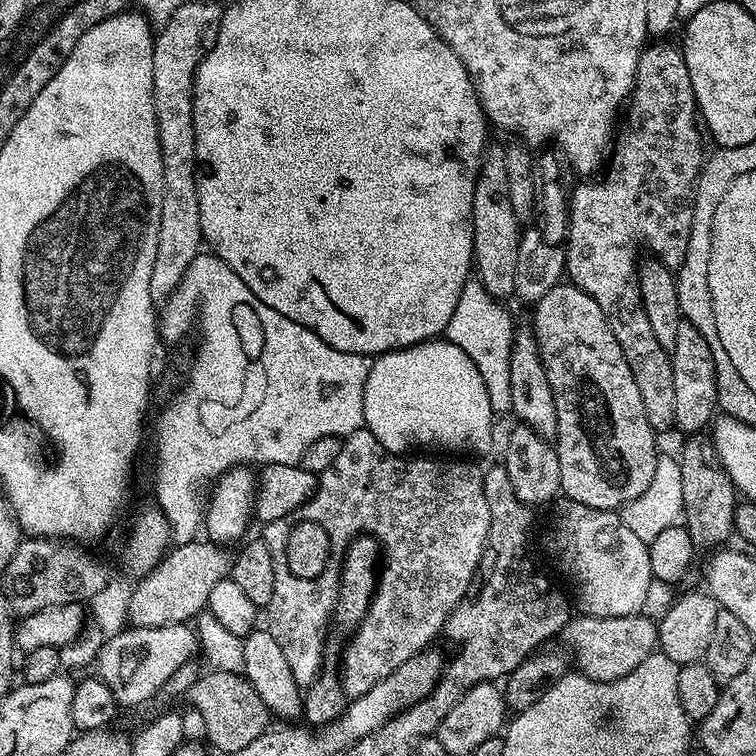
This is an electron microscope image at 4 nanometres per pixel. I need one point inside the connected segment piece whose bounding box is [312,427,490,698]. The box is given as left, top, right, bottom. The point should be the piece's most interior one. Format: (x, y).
(430, 518)

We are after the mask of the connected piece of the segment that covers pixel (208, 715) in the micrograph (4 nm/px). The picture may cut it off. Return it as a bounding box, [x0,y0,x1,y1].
[186,671,270,754]

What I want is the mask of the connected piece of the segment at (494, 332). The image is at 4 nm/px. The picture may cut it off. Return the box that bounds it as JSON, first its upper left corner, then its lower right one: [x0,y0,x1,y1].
[443,278,518,414]

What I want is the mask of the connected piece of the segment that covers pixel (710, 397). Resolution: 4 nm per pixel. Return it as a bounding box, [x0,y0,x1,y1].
[670,319,718,434]

